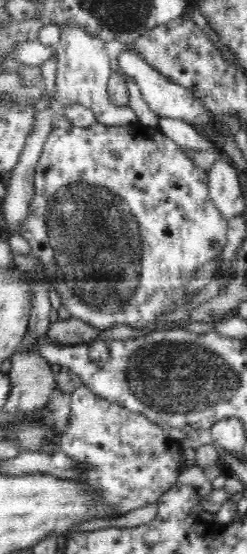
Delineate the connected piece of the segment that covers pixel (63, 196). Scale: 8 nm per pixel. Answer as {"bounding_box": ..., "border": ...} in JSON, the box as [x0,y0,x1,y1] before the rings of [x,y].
{"bounding_box":[18,116,228,331],"border":[[[65,116],[60,117],[55,121],[54,128],[48,135],[36,163],[34,188],[34,198],[30,200],[30,212],[26,220],[20,224],[18,233],[28,240],[31,247],[30,254],[42,262],[46,279],[50,282],[49,286],[58,293],[71,317],[78,318],[102,331],[118,324],[141,329],[155,323],[160,316],[168,313],[178,300],[187,297],[184,284],[195,277],[195,272],[198,272],[203,264],[220,255],[226,243],[228,220],[212,203],[206,171],[196,166],[184,149],[157,126],[141,127],[138,120],[124,127],[111,127],[100,122],[89,127],[78,127]]]}

